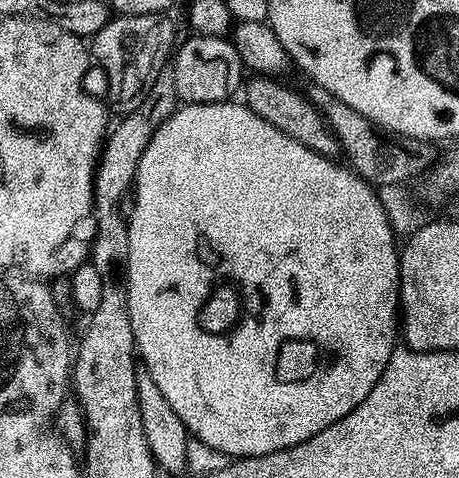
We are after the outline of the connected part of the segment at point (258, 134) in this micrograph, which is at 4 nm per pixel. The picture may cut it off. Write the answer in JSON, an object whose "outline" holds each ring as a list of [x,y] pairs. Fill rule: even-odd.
{"outline":[[[227,102],[225,104],[186,104],[185,106],[179,107],[178,111],[172,113],[172,115],[158,127],[156,134],[152,134],[152,138],[144,150],[144,158],[140,158],[140,166],[138,167],[138,173],[134,179],[134,186],[132,189],[134,209],[132,209],[131,212],[129,209],[128,223],[126,226],[126,229],[128,230],[126,289],[128,290],[128,314],[132,318],[134,346],[137,355],[140,357],[141,367],[148,370],[153,381],[156,382],[161,393],[164,394],[165,401],[172,406],[172,409],[176,410],[177,417],[180,418],[187,428],[189,435],[195,440],[212,446],[212,450],[220,450],[232,458],[263,456],[264,454],[272,454],[276,450],[288,450],[300,442],[308,442],[308,438],[320,434],[320,430],[328,430],[328,426],[332,426],[332,422],[340,422],[340,418],[344,418],[349,412],[356,410],[356,406],[360,406],[360,402],[364,402],[364,398],[368,398],[372,386],[376,386],[380,374],[384,374],[384,370],[388,366],[388,358],[392,358],[394,349],[399,343],[399,241],[396,239],[392,226],[384,214],[384,206],[380,206],[380,198],[378,197],[375,185],[369,184],[367,180],[363,180],[353,168],[347,166],[345,163],[342,163],[342,165],[337,164],[338,162],[337,159],[329,156],[321,156],[316,150],[312,150],[308,146],[296,142],[296,138],[288,138],[288,134],[276,130],[276,126],[272,126],[272,122],[264,122],[264,118],[257,116],[254,111],[247,108],[245,103],[242,102]]]}

